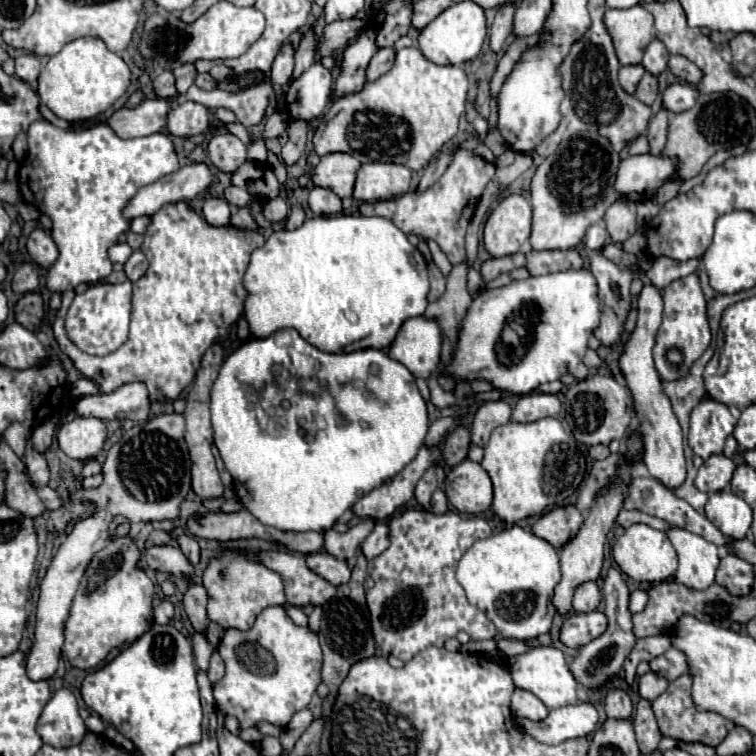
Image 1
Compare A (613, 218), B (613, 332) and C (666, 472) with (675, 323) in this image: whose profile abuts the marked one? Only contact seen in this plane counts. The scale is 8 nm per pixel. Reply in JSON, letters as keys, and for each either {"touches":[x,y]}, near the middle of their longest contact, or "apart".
{"A":"apart","B":"apart","C":{"touches":[656,338]}}

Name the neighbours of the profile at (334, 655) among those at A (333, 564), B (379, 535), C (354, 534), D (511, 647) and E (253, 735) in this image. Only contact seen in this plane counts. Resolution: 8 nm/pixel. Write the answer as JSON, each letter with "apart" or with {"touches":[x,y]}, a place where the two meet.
{"A":{"touches":[351,574]},"B":{"touches":[363,554]},"C":{"touches":[355,557]},"D":"apart","E":"apart"}

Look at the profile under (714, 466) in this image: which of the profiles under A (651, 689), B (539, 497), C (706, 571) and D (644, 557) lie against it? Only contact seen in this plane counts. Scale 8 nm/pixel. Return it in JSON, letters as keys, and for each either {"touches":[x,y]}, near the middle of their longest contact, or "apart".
{"A":"apart","B":"apart","C":"apart","D":"apart"}

